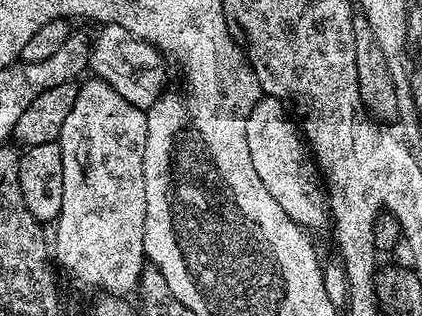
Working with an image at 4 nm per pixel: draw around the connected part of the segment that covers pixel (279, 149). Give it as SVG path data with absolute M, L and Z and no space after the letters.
M262 96L255 105L253 111L246 121L246 142L249 146L249 157L253 162L252 170L265 184L265 189L278 204L279 207L291 219L300 225L300 228L312 231L311 229L321 229L330 224L330 209L326 186L323 184L322 176L309 154L308 146L301 136L296 122L292 119L286 105L275 97Z

